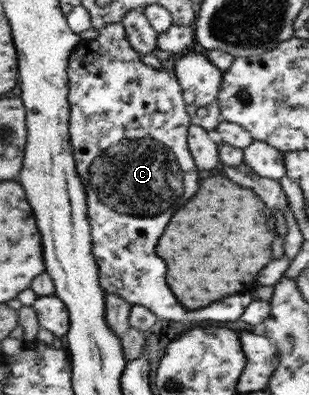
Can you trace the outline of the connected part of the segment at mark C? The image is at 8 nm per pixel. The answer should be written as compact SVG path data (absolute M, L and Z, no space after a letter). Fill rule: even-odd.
M121 22L107 24L105 27L97 29L97 37L93 40L81 39L70 57L67 72L69 77L70 141L73 143L77 170L85 182L86 194L89 199L89 217L91 227L93 227L94 257L97 259L98 267L101 271L100 281L102 288L106 293L119 294L119 297L125 298L131 305L139 305L150 309L158 319L167 319L167 321L237 321L243 315L247 305L251 303L251 295L231 295L231 297L225 297L223 301L217 301L215 305L207 305L207 309L199 309L199 311L191 313L183 305L179 305L179 301L171 293L169 285L165 283L165 261L161 257L157 257L157 253L155 253L157 239L163 235L165 225L171 221L173 213L177 209L181 209L185 205L185 201L197 193L199 181L202 180L203 176L193 161L193 156L188 148L188 132L193 121L182 96L182 86L178 81L177 74L173 75L173 71L169 73L169 71L157 71L156 68L147 67L139 59L139 54L130 44L129 39L126 37L125 26Z

